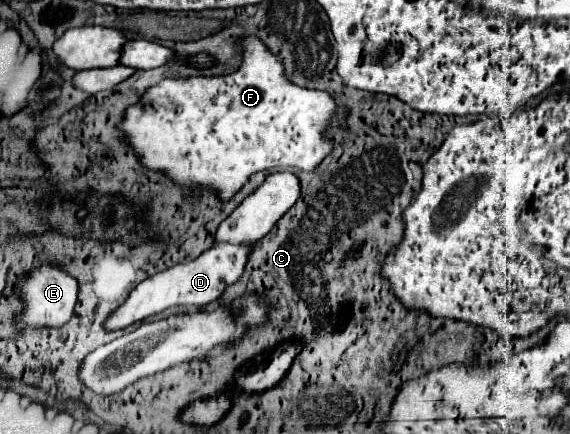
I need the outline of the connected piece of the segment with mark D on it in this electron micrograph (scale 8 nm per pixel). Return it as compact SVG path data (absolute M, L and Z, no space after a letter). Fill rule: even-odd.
M218 243L216 247L204 251L198 259L194 259L186 265L176 265L176 267L170 267L158 275L144 279L128 295L128 299L120 307L116 307L116 311L112 311L112 315L108 315L108 319L104 321L104 329L106 331L124 329L132 323L140 323L140 321L148 319L150 315L156 315L168 307L174 307L174 305L186 305L186 307L192 307L192 305L200 307L202 305L204 307L212 301L216 301L222 295L222 291L242 275L248 253L250 253L248 245Z

